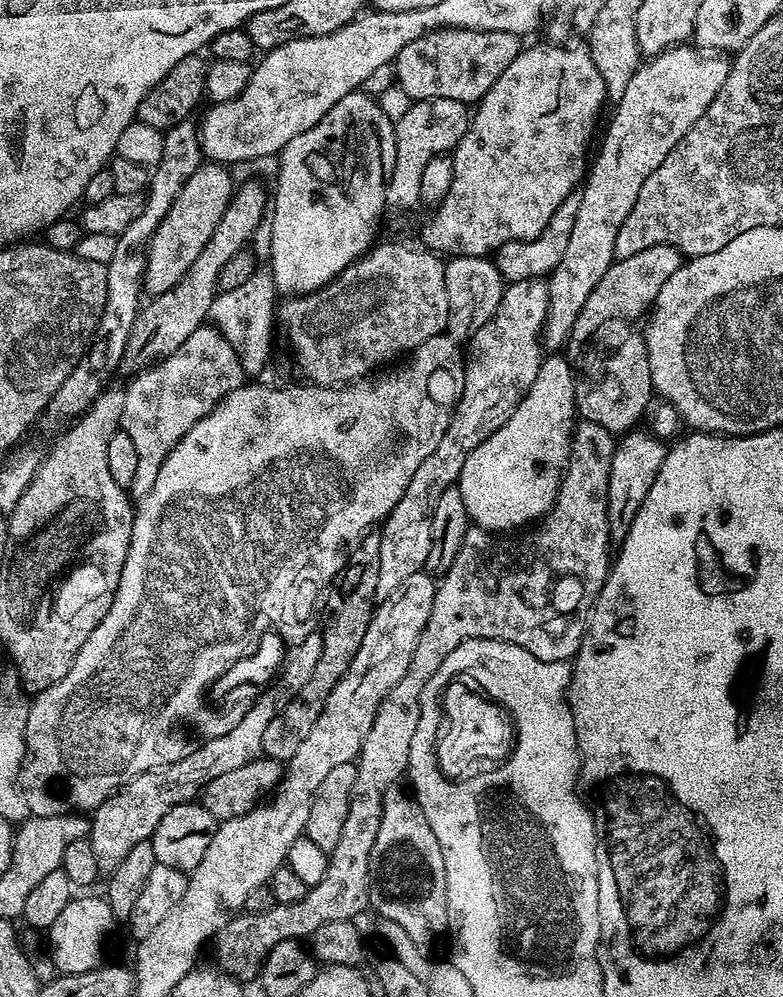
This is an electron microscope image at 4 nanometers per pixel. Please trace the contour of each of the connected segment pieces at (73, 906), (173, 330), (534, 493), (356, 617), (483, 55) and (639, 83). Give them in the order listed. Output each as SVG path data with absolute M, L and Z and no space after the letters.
M80 894L73 898L66 910L58 914L54 926L46 932L46 943L56 963L56 971L60 974L82 974L86 970L101 967L106 960L104 947L112 936L112 927L117 927L118 924L103 895L84 895L88 894Z
M260 178L241 183L226 206L226 214L222 214L222 222L218 222L214 234L210 234L210 242L206 242L202 254L194 258L194 266L186 270L184 277L173 288L166 290L161 296L151 297L140 308L120 362L123 371L128 371L128 374L143 372L157 360L174 354L174 350L178 350L178 346L182 346L182 342L186 342L186 338L194 334L194 330L205 327L212 314L214 298L220 292L220 275L226 262L245 251L258 226L265 223L270 194L264 190L264 184L265 181Z
M560 354L545 355L540 361L538 378L516 407L506 426L502 426L494 434L490 434L490 438L482 441L474 450L474 454L466 458L466 466L460 471L458 487L468 504L469 521L474 522L475 527L485 528L487 532L508 534L543 520L552 509L560 489L560 482L572 450L572 433L577 420L573 371L568 370L568 364Z
M365 535L348 553L348 560L344 563L348 572L338 573L328 589L322 601L322 627L319 629L321 658L314 674L307 679L306 686L302 687L301 692L276 715L274 722L270 722L270 727L266 729L266 735L262 737L262 753L267 759L286 762L298 754L302 741L310 735L314 722L318 722L318 714L322 714L322 706L326 698L330 698L330 690L338 686L350 662L354 662L354 654L358 654L358 646L362 646L362 638L366 638L366 630L372 621L374 601L377 599L379 553L379 535Z
M439 28L414 38L396 56L395 83L412 102L434 98L454 98L472 106L488 93L490 86L502 78L502 70L518 58L522 51L521 37L513 33L483 32L462 28Z
M677 46L667 48L656 56L645 59L640 67L636 69L634 78L626 82L626 90L615 101L616 113L604 132L604 145L600 153L595 153L591 161L590 169L586 174L582 191L579 193L580 205L578 206L578 218L574 218L574 230L570 233L570 239L566 251L562 253L562 262L547 277L548 282L548 317L544 323L542 333L542 344L548 350L560 350L565 343L569 343L572 335L572 327L582 310L586 306L586 298L590 298L594 286L602 282L602 274L616 260L614 242L618 239L618 230L622 230L622 222L634 210L634 202L638 202L638 190L642 190L642 182L662 166L666 154L682 142L686 130L702 118L702 114L714 102L718 90L728 77L730 67L729 57L716 50L705 50L699 46Z

